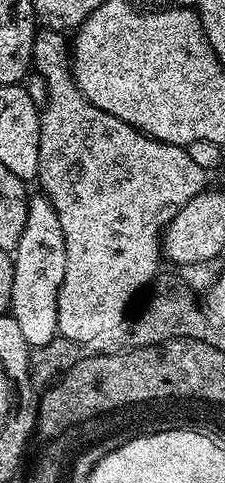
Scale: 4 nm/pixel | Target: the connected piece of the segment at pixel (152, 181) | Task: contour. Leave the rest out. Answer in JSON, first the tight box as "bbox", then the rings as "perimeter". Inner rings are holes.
{"bbox":[33,28,207,346],"perimeter":[[[42,28],[34,34],[34,58],[33,71],[42,75],[46,83],[46,105],[40,108],[42,121],[40,122],[40,162],[38,163],[38,175],[36,184],[39,184],[41,195],[47,196],[56,210],[56,218],[60,218],[60,230],[64,230],[64,250],[66,251],[66,277],[62,283],[62,289],[58,292],[58,335],[68,338],[72,342],[83,346],[90,346],[96,340],[110,334],[110,328],[114,328],[121,319],[123,304],[126,304],[127,296],[138,288],[139,284],[155,279],[159,275],[158,256],[163,255],[162,234],[172,222],[172,218],[188,203],[193,196],[200,194],[207,187],[206,172],[202,164],[193,156],[193,151],[187,150],[180,144],[165,144],[146,136],[143,132],[133,128],[128,122],[92,106],[88,98],[76,86],[74,81],[74,69],[72,67],[72,48],[67,37],[61,32],[53,32],[50,28]]]}

